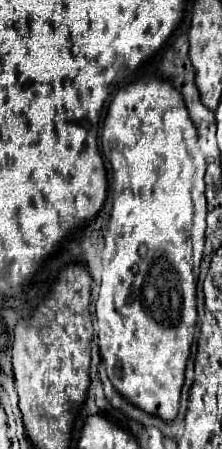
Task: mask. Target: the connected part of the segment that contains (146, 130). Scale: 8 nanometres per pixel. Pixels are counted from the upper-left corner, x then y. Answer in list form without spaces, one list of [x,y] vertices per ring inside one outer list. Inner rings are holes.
[[[152,78],[142,80],[136,84],[128,84],[116,92],[112,102],[108,104],[108,113],[104,120],[104,128],[101,135],[102,154],[112,164],[112,180],[114,180],[114,198],[112,198],[112,214],[106,230],[106,246],[104,246],[104,258],[102,258],[102,284],[100,294],[96,300],[96,320],[98,320],[98,344],[100,344],[100,356],[106,368],[106,374],[110,382],[116,386],[116,390],[130,400],[130,404],[138,406],[146,414],[154,414],[162,418],[164,422],[172,422],[178,414],[180,404],[180,390],[184,384],[184,370],[186,360],[190,356],[190,344],[194,338],[198,312],[196,312],[196,282],[198,282],[198,268],[202,260],[202,248],[204,248],[204,230],[206,230],[206,196],[204,196],[204,170],[206,160],[200,158],[198,146],[196,146],[196,130],[190,122],[190,114],[182,102],[182,96],[174,86],[166,80]]]

